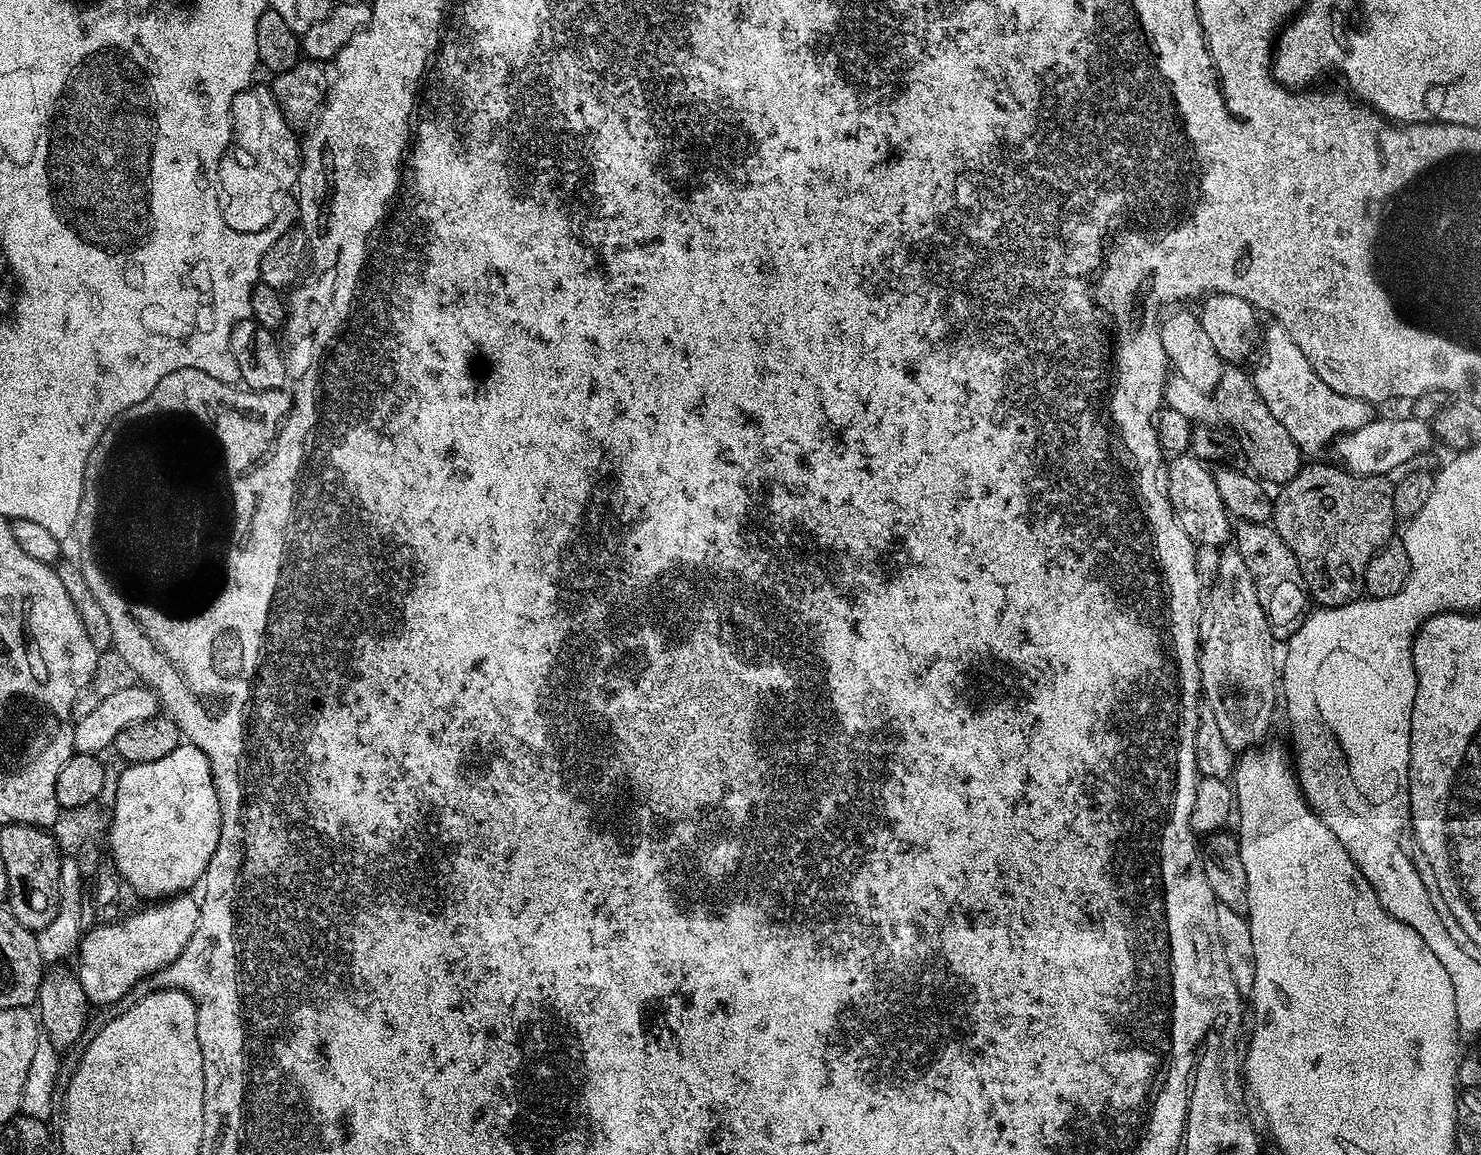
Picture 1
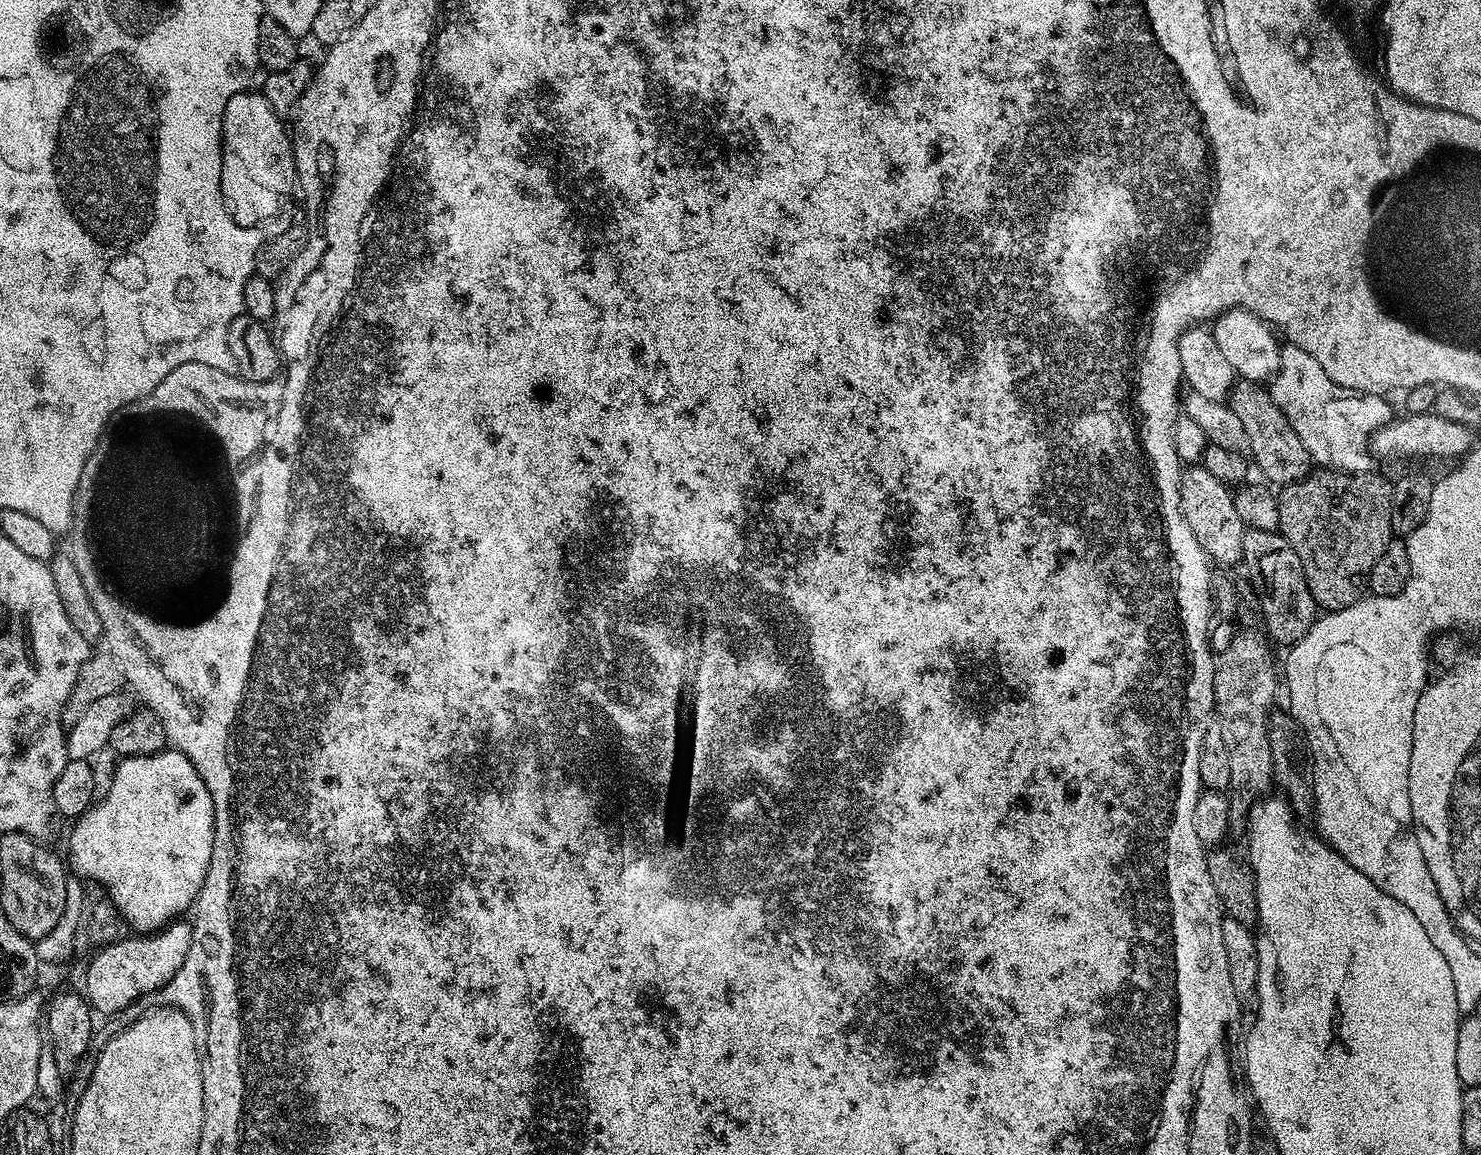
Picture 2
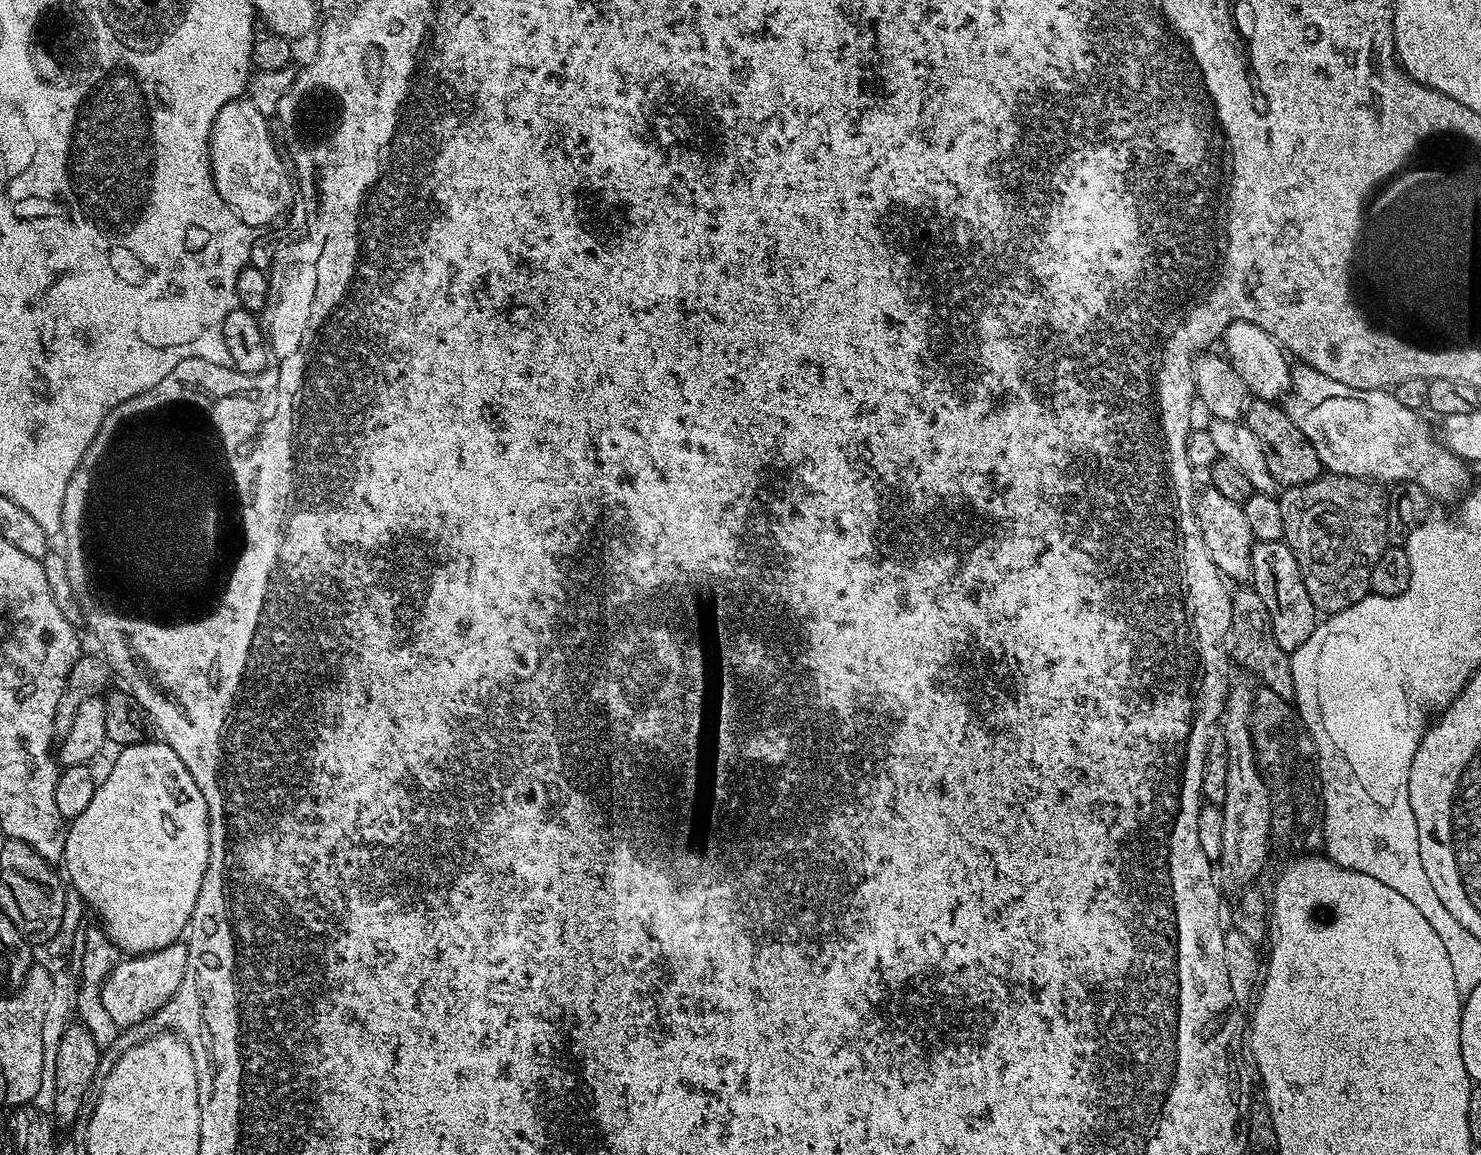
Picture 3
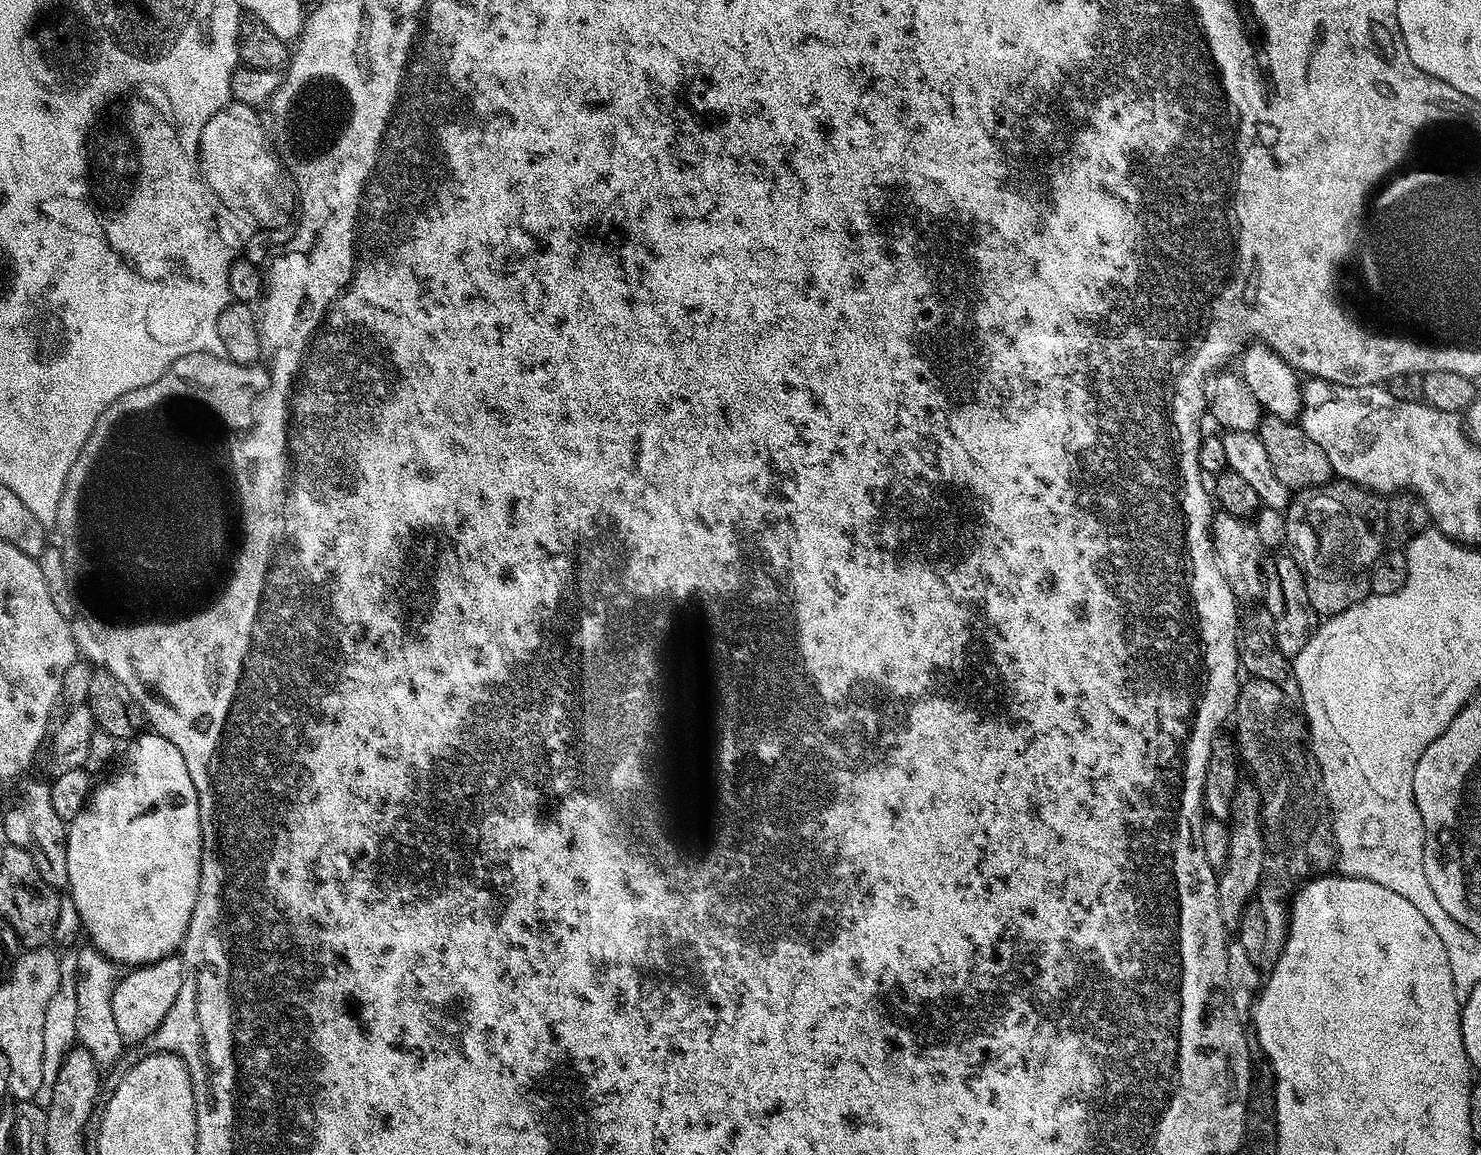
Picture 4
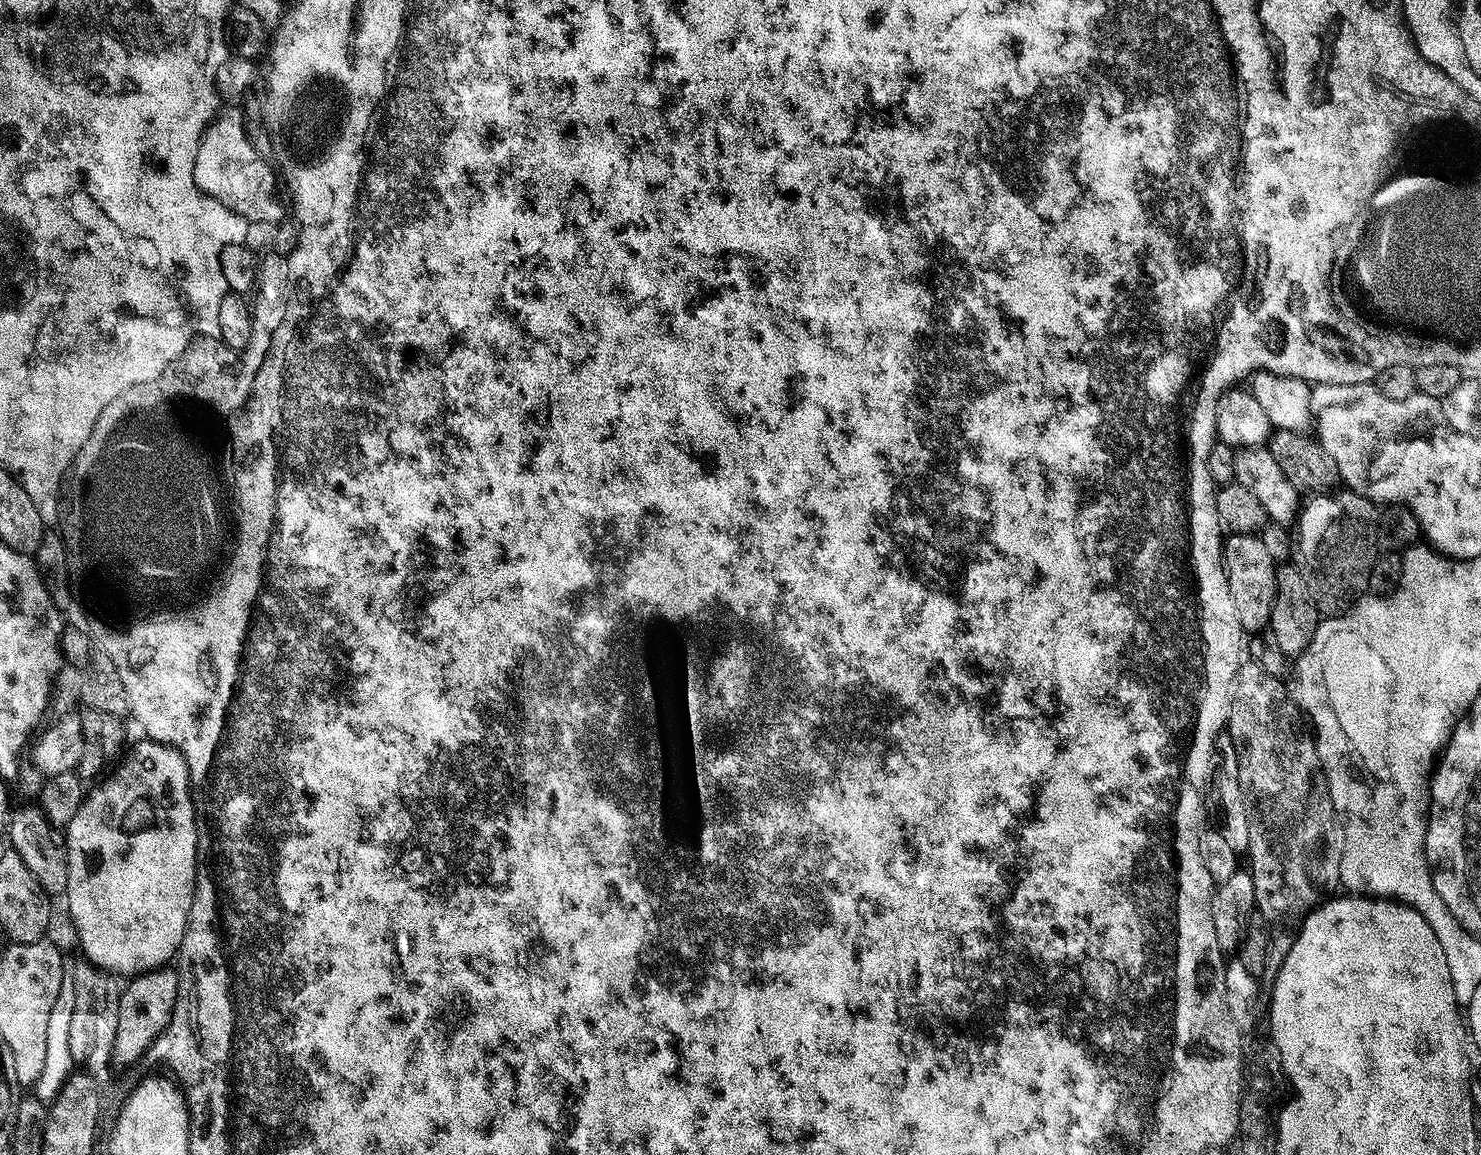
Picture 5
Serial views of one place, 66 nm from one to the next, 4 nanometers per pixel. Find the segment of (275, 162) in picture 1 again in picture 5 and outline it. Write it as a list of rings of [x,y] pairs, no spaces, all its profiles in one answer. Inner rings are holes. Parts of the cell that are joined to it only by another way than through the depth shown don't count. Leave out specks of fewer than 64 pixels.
[[[238,109],[221,111],[202,134],[194,162],[194,182],[207,196],[222,202],[231,212],[236,212],[249,222],[281,219],[276,195],[272,193],[278,183],[272,179],[268,167],[256,157],[249,140],[249,129],[244,129],[244,116]]]

